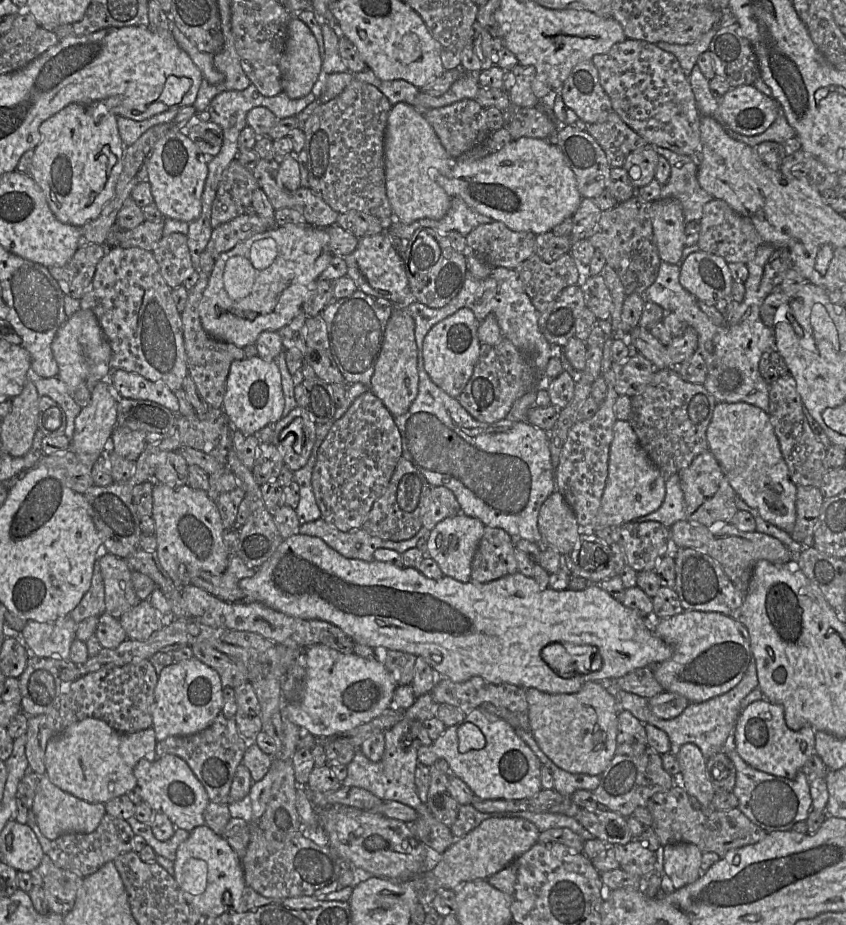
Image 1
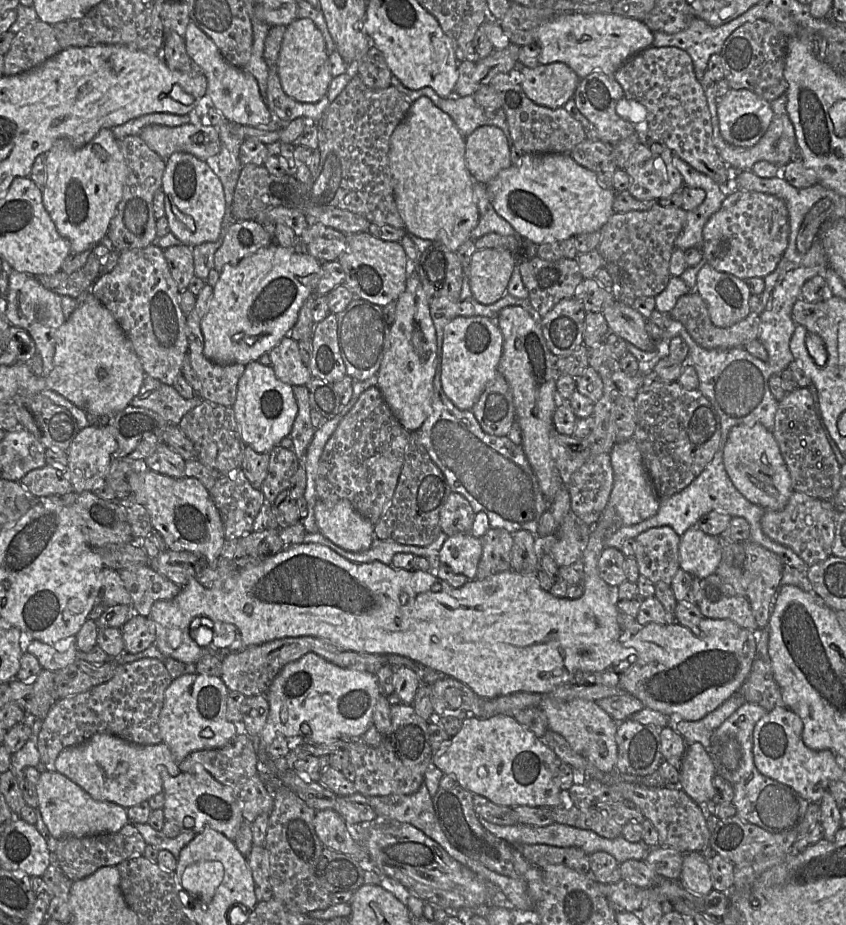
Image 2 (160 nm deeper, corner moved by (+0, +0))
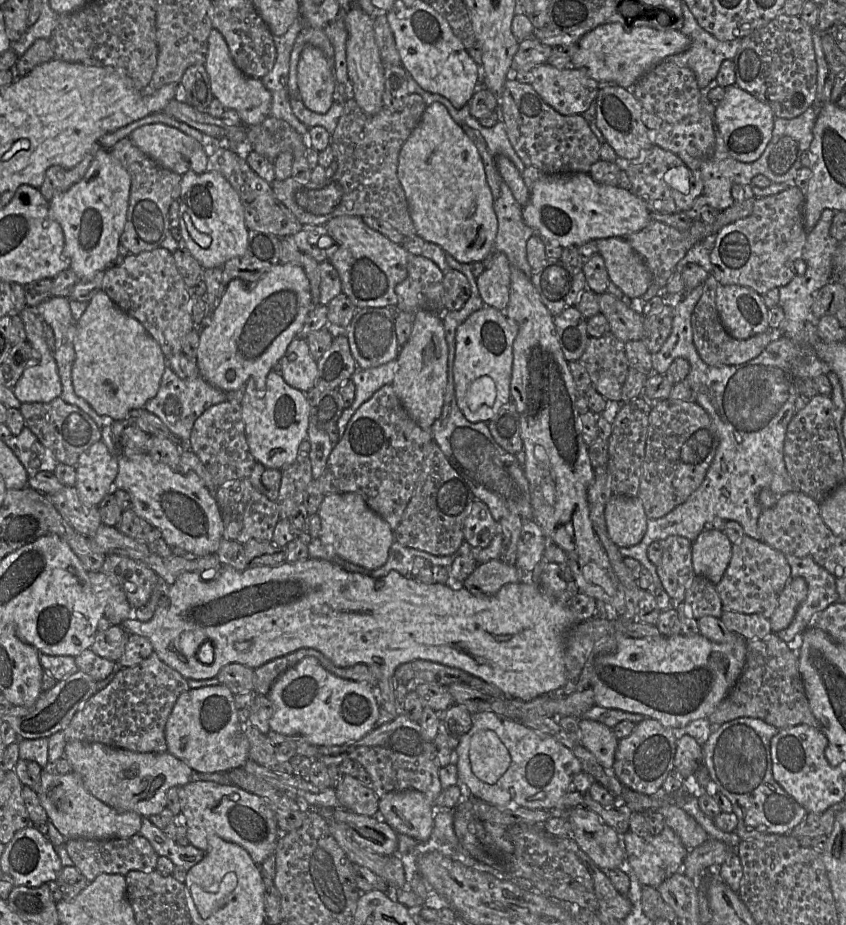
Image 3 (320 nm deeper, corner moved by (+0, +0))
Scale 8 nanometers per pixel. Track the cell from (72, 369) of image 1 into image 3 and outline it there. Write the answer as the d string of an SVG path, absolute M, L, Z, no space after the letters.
M103 290L92 297L83 315L76 321L74 349L75 361L72 369L74 391L99 415L108 416L115 421L122 420L130 411L144 408L146 402L157 395L167 367L167 360L160 345L138 320L117 307Z

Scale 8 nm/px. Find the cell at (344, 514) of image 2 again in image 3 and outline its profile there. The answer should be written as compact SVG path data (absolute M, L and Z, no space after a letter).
M339 493L324 496L318 514L321 529L318 538L343 559L369 570L383 566L395 541L390 525L369 508L356 493Z

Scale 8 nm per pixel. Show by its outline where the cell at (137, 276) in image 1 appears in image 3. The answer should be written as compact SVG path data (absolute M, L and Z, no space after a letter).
M163 247L139 254L130 253L121 262L117 262L105 271L102 290L117 307L143 325L149 335L160 345L169 366L169 360L182 352L182 340L185 335L194 329L191 315L191 289L187 288L178 272L172 253Z

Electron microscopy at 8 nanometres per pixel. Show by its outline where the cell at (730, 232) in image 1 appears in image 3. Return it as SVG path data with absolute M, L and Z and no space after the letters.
M796 185L770 196L754 199L752 213L743 219L727 224L715 234L715 243L710 251L711 275L721 285L748 287L763 295L773 288L790 283L796 275L797 261L802 259L807 232L803 223L804 192Z

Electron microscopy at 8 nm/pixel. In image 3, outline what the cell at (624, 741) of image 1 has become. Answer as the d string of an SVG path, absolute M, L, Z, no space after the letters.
M645 718L635 725L629 736L619 740L613 765L615 776L626 787L642 794L653 795L663 791L665 779L675 769L676 748L677 738L672 729L655 719Z

